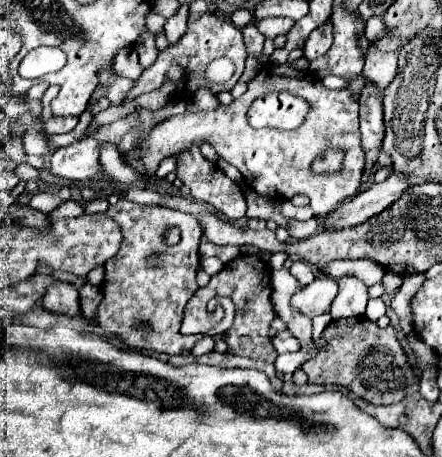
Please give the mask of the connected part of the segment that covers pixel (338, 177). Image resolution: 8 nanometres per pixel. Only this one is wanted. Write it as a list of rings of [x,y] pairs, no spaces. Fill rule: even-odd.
[[[263,64],[257,76],[247,84],[247,92],[233,100],[231,106],[219,106],[211,112],[185,112],[181,116],[167,118],[165,124],[157,124],[147,138],[147,152],[143,154],[143,164],[147,174],[155,174],[159,162],[167,156],[175,156],[189,144],[209,142],[219,156],[233,164],[245,178],[245,182],[261,196],[289,200],[295,194],[305,194],[311,200],[311,210],[317,218],[329,216],[341,202],[355,196],[361,186],[365,154],[361,150],[359,134],[359,104],[347,90],[329,90],[311,72],[299,72],[287,64]],[[265,92],[295,92],[309,102],[309,116],[297,128],[289,132],[281,130],[257,130],[253,128],[245,114],[251,102]],[[327,148],[343,150],[343,172],[313,174],[311,164],[317,156],[325,154]]]

